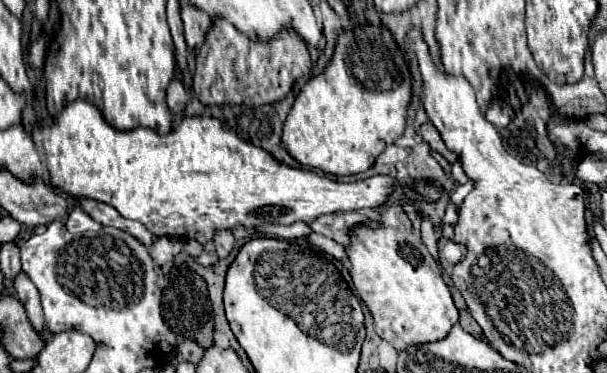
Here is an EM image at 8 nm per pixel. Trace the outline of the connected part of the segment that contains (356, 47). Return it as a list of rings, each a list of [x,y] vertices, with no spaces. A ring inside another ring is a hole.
[[[357,26],[353,32],[343,32],[339,36],[331,64],[325,68],[323,74],[311,78],[295,98],[295,104],[283,126],[281,142],[285,150],[301,166],[323,170],[325,174],[337,178],[365,172],[367,168],[373,166],[375,158],[403,134],[409,98],[411,98],[411,74],[389,30],[377,26]],[[369,72],[379,72],[379,76],[369,78]]]

